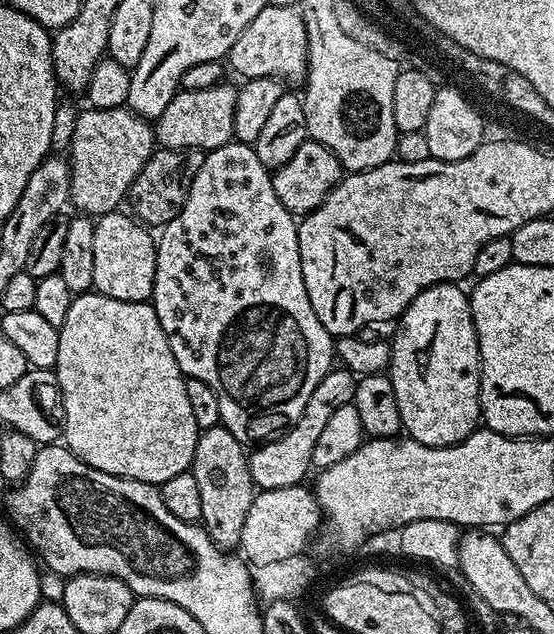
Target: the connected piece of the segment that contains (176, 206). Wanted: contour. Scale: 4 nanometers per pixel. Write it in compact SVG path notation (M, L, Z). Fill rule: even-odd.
M167 147L155 150L130 186L128 207L130 203L129 210L134 218L143 225L155 227L154 229L172 221L172 217L184 209L184 201L188 201L192 181L196 181L196 173L200 173L200 165L204 165L204 154L201 151Z

